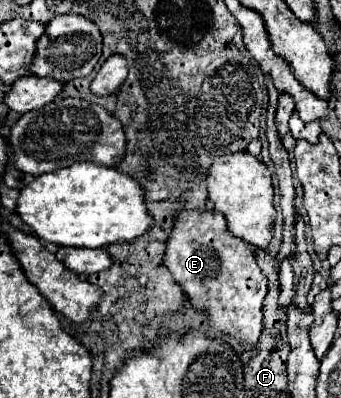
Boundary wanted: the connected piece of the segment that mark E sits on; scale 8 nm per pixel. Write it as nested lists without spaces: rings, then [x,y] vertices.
[[[215,210],[205,212],[181,212],[179,222],[173,228],[173,234],[167,240],[165,250],[165,266],[171,270],[175,282],[181,286],[189,302],[209,320],[213,328],[223,334],[233,336],[245,350],[251,350],[255,342],[259,342],[263,332],[263,300],[267,296],[267,278],[261,274],[253,246],[231,236],[227,232],[227,222],[223,214]]]

